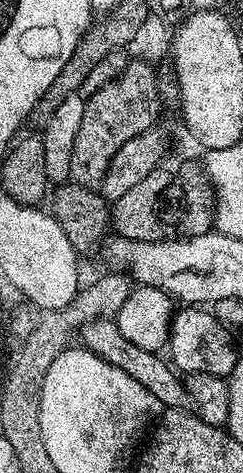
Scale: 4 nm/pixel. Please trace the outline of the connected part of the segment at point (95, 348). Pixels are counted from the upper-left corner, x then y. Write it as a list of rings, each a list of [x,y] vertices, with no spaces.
[[[114,319],[89,321],[81,328],[81,333],[83,333],[82,347],[89,352],[97,353],[105,362],[109,362],[109,366],[117,366],[117,370],[125,370],[129,378],[141,382],[141,386],[145,386],[145,390],[149,390],[149,394],[153,394],[153,398],[157,398],[157,402],[164,409],[179,410],[188,403],[180,373],[164,357],[163,361],[159,352],[141,350],[141,346],[133,346],[133,342],[129,342],[125,334],[121,334]]]

